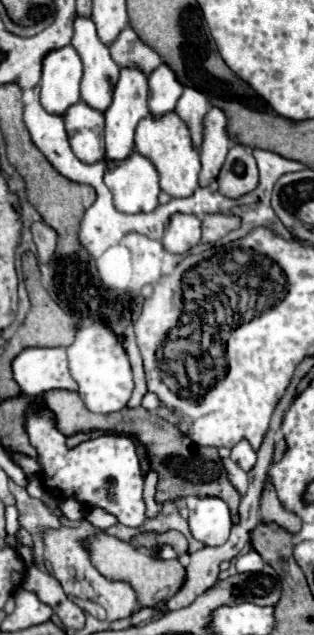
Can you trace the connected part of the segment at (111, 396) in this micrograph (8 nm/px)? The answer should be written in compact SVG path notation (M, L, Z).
M78 320L78 330L74 342L66 348L68 352L68 368L70 376L78 382L78 394L88 410L110 414L126 408L132 390L132 368L128 354L122 346L122 340L102 322L98 320Z

